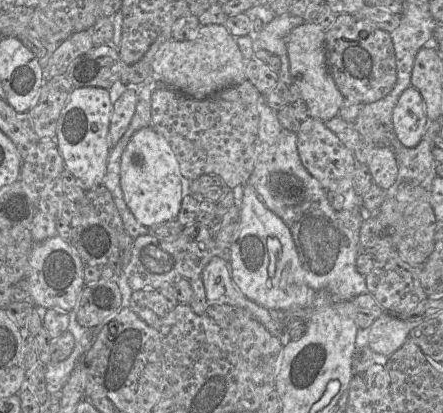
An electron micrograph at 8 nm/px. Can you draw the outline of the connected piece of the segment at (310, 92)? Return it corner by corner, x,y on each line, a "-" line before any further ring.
304,23
287,36
287,53
293,84
296,84
305,100
310,117
326,122
339,115
344,97
327,70
324,55
325,32
318,24

